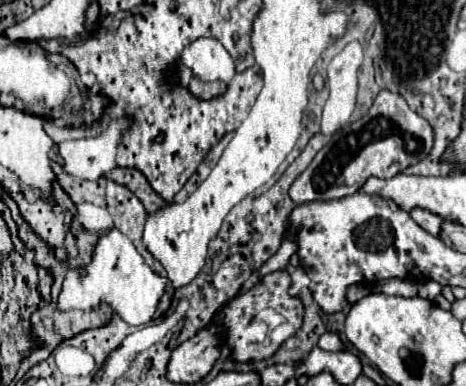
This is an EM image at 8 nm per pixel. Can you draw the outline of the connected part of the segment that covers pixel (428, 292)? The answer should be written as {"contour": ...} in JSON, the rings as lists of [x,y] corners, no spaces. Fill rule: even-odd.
{"contour":[[[427,280],[427,282],[419,284],[419,296],[421,296],[421,298],[435,300],[441,292],[443,292],[443,286],[437,284],[437,282],[433,282],[433,280]]]}

